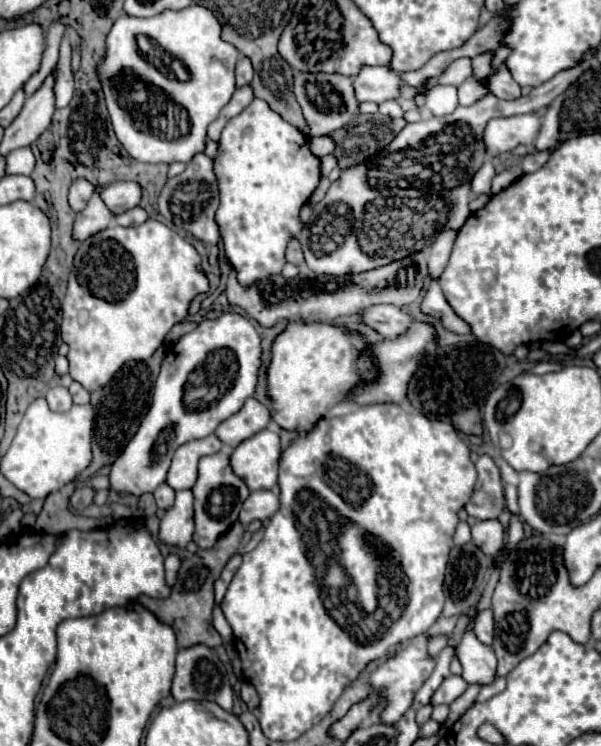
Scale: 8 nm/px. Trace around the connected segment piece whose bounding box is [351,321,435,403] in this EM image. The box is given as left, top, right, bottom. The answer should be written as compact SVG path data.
M413 321L411 329L407 335L403 337L397 337L397 339L387 339L383 343L377 343L377 345L371 345L373 347L373 353L379 361L379 369L381 369L381 377L363 387L363 389L355 389L351 393L351 401L355 403L381 403L381 401L391 401L391 403L397 403L405 397L407 393L407 383L413 375L413 371L417 369L417 365L421 363L423 355L425 355L425 343L431 341L435 335L435 329L431 325L423 325L419 321Z

